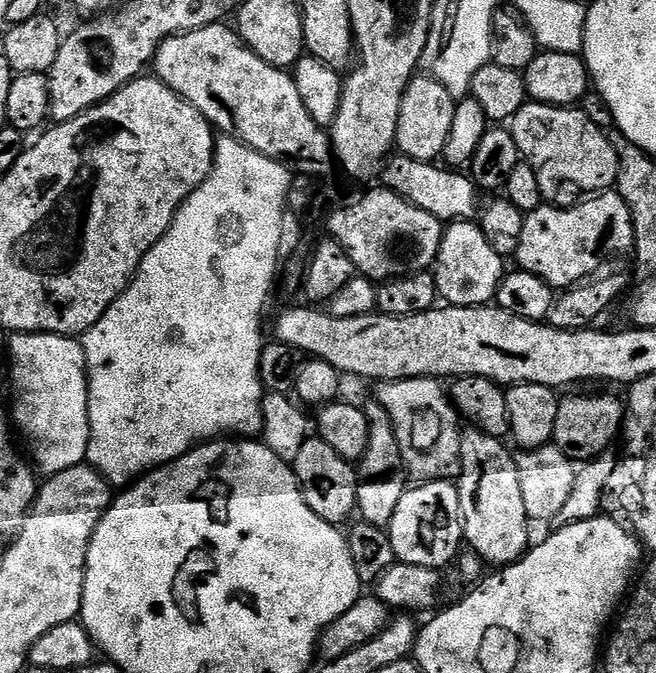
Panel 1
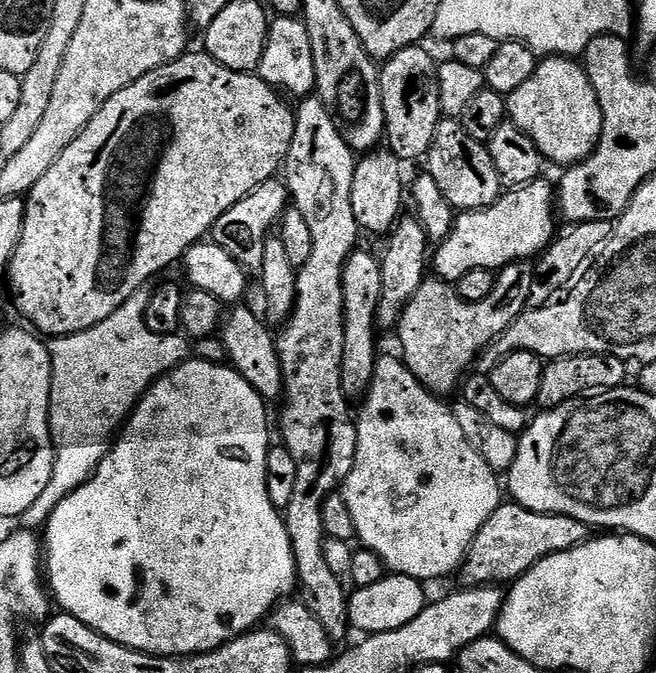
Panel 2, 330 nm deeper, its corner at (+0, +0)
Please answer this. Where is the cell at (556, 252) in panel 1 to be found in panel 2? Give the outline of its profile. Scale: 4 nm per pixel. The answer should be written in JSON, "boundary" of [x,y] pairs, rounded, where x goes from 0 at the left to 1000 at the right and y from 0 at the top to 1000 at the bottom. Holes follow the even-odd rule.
{"boundary":[[[825,264],[808,270],[794,279],[784,279],[770,284],[756,302],[744,309],[732,309],[727,315],[703,314],[694,322],[686,348],[680,355],[669,358],[666,371],[662,374],[662,404],[672,416],[694,419],[701,416],[716,401],[747,401],[756,404],[761,400],[809,388],[822,382],[829,370],[848,355],[851,340],[851,303],[845,296],[845,279],[832,270],[834,266]]]}

